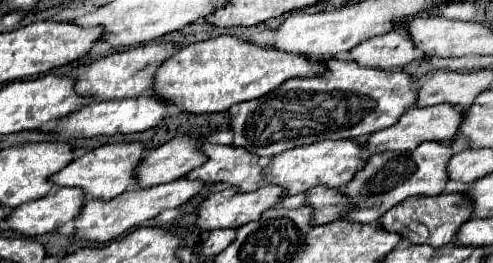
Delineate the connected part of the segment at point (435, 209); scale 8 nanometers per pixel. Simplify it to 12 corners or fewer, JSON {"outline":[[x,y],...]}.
{"outline":[[461,192],[413,196],[379,224],[413,244],[445,246],[473,216]]}

